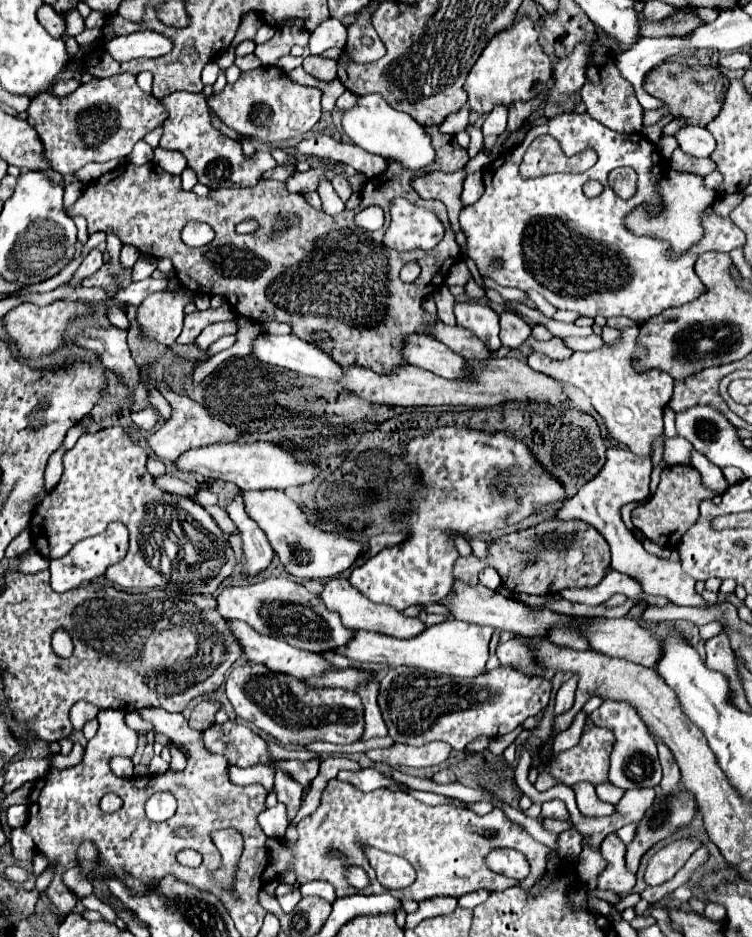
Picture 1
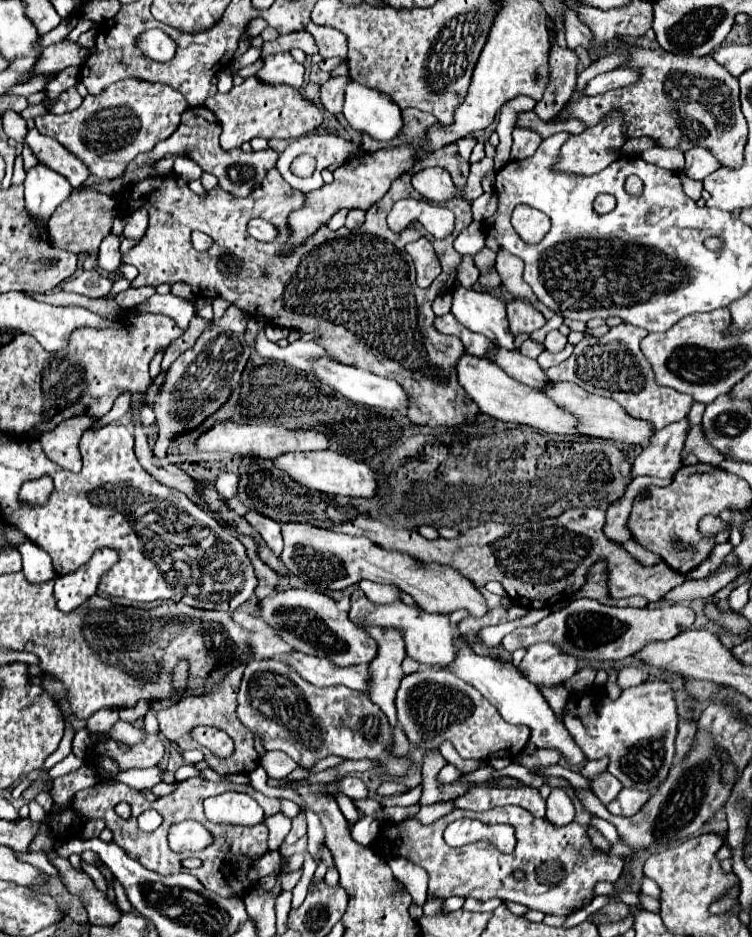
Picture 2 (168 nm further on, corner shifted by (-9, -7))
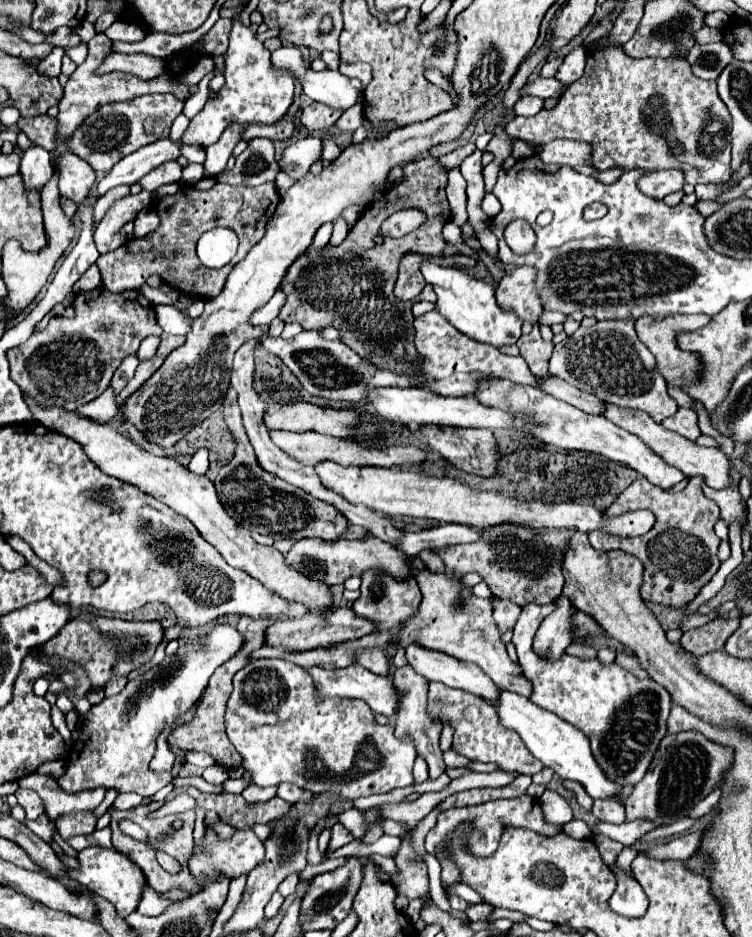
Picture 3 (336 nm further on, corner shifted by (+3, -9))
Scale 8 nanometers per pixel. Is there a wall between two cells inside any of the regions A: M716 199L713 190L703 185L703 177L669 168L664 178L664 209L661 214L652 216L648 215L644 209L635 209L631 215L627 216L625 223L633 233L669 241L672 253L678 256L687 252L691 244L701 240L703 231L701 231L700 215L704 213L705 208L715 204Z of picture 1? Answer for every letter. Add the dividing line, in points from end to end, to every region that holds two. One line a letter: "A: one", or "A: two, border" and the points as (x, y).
A: one

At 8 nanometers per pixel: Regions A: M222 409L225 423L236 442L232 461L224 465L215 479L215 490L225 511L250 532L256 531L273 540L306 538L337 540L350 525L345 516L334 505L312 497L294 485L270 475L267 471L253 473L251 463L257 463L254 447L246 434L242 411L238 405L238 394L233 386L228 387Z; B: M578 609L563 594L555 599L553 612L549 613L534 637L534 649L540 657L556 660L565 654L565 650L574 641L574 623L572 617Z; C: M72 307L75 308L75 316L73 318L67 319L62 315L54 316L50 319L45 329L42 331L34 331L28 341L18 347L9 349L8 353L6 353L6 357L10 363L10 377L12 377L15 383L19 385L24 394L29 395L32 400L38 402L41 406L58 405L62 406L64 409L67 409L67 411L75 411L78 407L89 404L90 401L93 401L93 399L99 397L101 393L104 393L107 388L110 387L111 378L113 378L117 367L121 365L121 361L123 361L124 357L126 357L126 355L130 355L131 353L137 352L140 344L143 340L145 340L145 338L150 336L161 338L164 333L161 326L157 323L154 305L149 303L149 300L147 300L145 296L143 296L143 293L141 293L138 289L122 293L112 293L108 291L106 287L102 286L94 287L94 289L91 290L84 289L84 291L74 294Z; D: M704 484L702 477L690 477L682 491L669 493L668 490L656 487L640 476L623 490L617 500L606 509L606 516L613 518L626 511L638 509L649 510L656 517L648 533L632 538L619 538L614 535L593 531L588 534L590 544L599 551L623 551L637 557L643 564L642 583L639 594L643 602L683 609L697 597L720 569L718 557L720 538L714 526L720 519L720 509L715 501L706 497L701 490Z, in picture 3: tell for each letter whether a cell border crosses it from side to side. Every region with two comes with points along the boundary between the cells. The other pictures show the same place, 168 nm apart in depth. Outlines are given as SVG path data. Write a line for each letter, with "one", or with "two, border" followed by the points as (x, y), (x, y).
A: one
B: one
C: one
D: one

